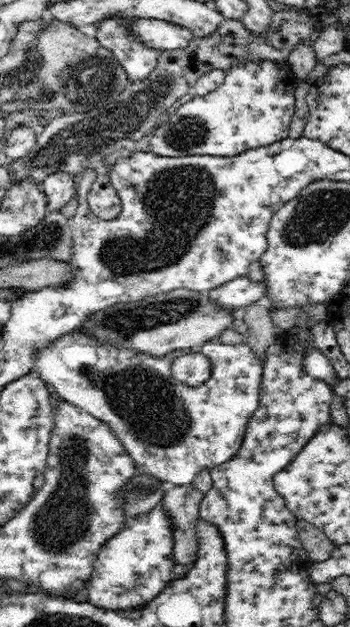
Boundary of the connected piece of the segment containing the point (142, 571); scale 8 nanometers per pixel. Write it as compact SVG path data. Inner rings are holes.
M160 502L148 515L132 522L111 539L98 552L91 576L87 600L102 608L136 608L156 598L172 582L177 565L174 557L175 532L179 526L171 510Z

